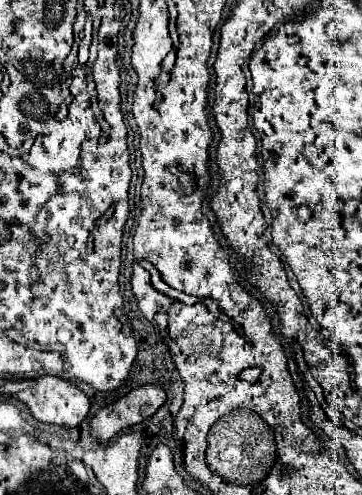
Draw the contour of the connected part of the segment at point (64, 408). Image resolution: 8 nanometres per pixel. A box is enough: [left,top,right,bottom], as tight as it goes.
[17,376,89,426]

